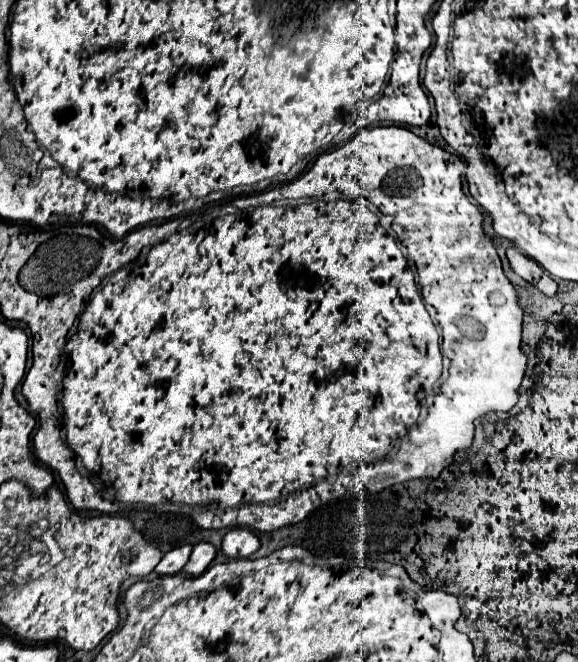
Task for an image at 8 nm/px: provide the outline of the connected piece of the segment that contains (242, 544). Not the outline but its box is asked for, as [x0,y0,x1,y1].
[222,528,260,558]

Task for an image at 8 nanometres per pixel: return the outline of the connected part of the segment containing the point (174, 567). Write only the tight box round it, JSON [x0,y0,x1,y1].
[154,546,192,576]

